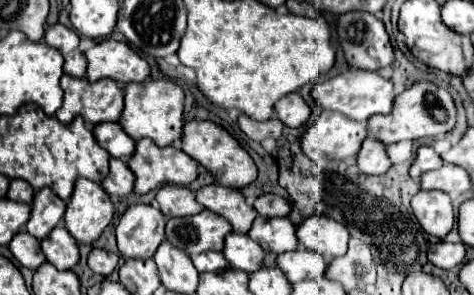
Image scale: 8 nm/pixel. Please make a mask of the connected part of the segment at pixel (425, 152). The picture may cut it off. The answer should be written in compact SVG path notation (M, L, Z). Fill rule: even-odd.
M421 146L421 148L417 150L417 158L415 158L413 166L411 166L411 178L413 178L415 182L419 182L419 178L421 178L423 172L427 172L427 170L437 170L437 168L441 168L441 166L443 166L443 160L439 158L439 154L437 154L431 146Z

